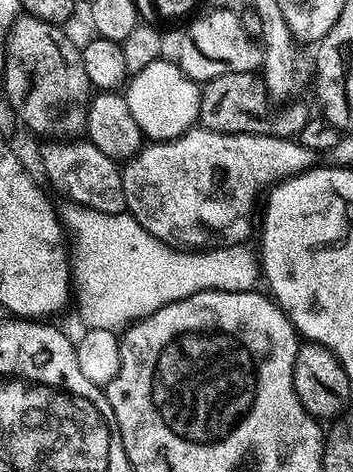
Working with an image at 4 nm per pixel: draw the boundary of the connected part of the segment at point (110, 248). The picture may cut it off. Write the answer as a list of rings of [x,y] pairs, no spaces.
[[[75,204],[67,205],[67,207],[68,207],[67,210],[64,210],[64,225],[67,231],[69,231],[69,233],[73,235],[72,246],[73,246],[73,249],[76,251],[76,261],[73,263],[72,270],[73,270],[73,273],[76,275],[77,289],[78,289],[78,286],[80,289],[82,289],[82,318],[84,321],[86,321],[85,325],[89,328],[104,328],[105,330],[112,330],[112,331],[118,332],[118,331],[121,331],[123,327],[125,327],[127,324],[137,319],[144,318],[146,317],[146,315],[151,314],[152,312],[156,312],[160,308],[164,308],[165,306],[167,306],[168,304],[172,304],[176,300],[184,300],[185,298],[187,298],[188,296],[192,296],[196,292],[204,292],[205,290],[254,290],[255,287],[257,287],[256,285],[257,282],[260,282],[260,264],[259,264],[259,261],[256,259],[255,251],[253,254],[253,252],[249,250],[248,248],[249,245],[239,244],[237,246],[220,246],[212,250],[200,250],[197,252],[191,252],[181,248],[175,248],[175,247],[169,246],[169,244],[167,244],[166,242],[161,242],[161,240],[158,239],[156,236],[152,236],[151,234],[149,234],[149,232],[147,232],[143,228],[143,226],[139,224],[139,222],[136,221],[131,214],[129,214],[129,212],[116,214],[116,215],[108,215],[108,213],[106,212],[98,212],[98,211],[90,210],[88,207],[79,206]]]

